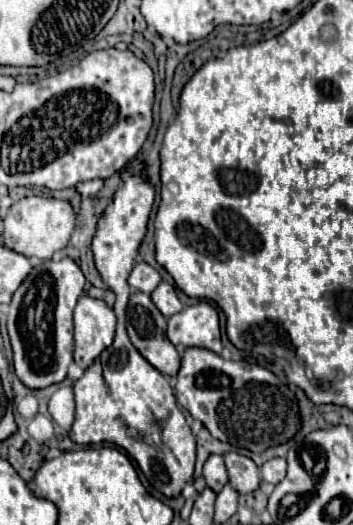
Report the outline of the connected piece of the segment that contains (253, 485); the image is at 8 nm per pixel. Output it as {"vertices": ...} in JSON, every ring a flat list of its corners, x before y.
{"vertices":[[225,453,225,467,229,473,229,483,243,495,251,493,259,487,261,477,259,477,259,467,245,455,239,453]]}

